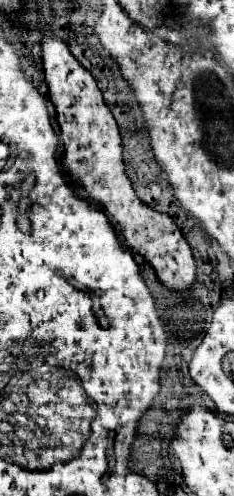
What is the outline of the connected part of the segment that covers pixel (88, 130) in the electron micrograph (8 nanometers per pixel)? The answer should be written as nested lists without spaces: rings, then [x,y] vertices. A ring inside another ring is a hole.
[[[48,35],[42,45],[44,73],[50,89],[50,101],[58,113],[58,125],[64,141],[64,165],[68,173],[90,193],[90,197],[104,207],[108,217],[122,227],[124,241],[130,249],[138,251],[154,267],[158,279],[176,291],[186,291],[194,283],[196,263],[180,229],[166,213],[156,213],[146,207],[134,193],[122,163],[122,141],[116,119],[106,107],[102,93],[92,75],[72,57],[68,47]]]

